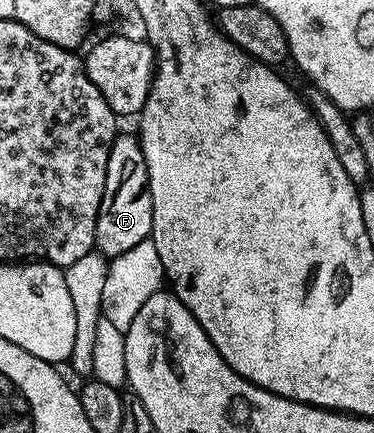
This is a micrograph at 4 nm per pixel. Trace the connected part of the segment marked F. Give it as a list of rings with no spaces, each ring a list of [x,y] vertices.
[[[115,134],[108,153],[108,173],[104,181],[104,193],[96,217],[94,246],[107,257],[128,253],[132,245],[151,238],[152,197],[148,181],[148,165],[144,161],[142,140],[137,134]]]

